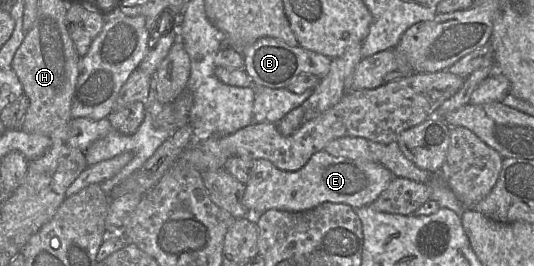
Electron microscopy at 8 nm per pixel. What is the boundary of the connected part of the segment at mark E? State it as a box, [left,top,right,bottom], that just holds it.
[242,151,394,218]

